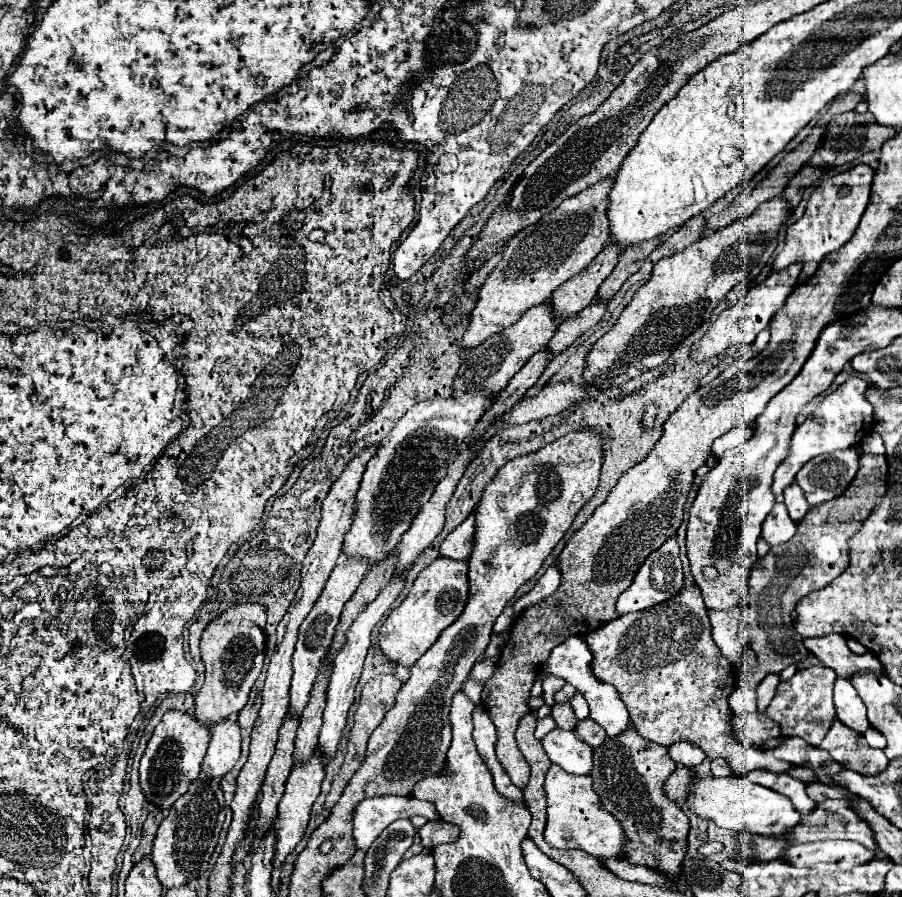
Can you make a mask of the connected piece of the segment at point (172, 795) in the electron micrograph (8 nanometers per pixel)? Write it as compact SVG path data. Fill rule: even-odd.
M176 709L166 711L146 745L144 757L140 759L140 785L146 799L160 809L172 807L172 803L186 793L190 781L198 777L208 741L210 727L204 727L194 715Z

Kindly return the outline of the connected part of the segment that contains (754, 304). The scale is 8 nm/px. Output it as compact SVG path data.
M790 265L786 271L780 271L780 273L770 273L762 283L750 287L742 299L732 305L730 309L722 311L718 315L718 319L710 325L708 333L694 345L692 349L692 359L694 361L704 361L706 357L714 357L718 353L722 353L724 349L728 347L734 347L734 345L748 345L748 343L754 343L756 335L768 327L770 319L774 317L774 313L784 305L786 297L792 293L796 281L798 281L798 275L800 275L800 265Z

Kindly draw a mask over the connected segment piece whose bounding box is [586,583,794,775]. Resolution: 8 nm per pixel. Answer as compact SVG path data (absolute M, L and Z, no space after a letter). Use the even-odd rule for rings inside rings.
M686 585L680 589L680 595L668 599L668 603L660 603L656 607L622 615L604 627L586 634L586 641L594 653L592 671L594 675L610 683L618 689L620 699L626 703L630 719L636 731L654 743L670 747L676 741L690 741L698 745L710 761L722 757L728 761L732 773L748 773L752 769L772 769L772 771L790 771L794 769L792 763L784 763L772 755L772 751L744 747L738 739L732 737L732 723L730 723L730 707L728 697L738 683L738 671L720 655L718 647L710 637L710 623L708 623L708 609L702 603L702 595L698 585Z

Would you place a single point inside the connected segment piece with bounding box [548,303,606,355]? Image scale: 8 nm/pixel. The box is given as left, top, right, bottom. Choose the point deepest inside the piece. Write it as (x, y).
(570, 329)

